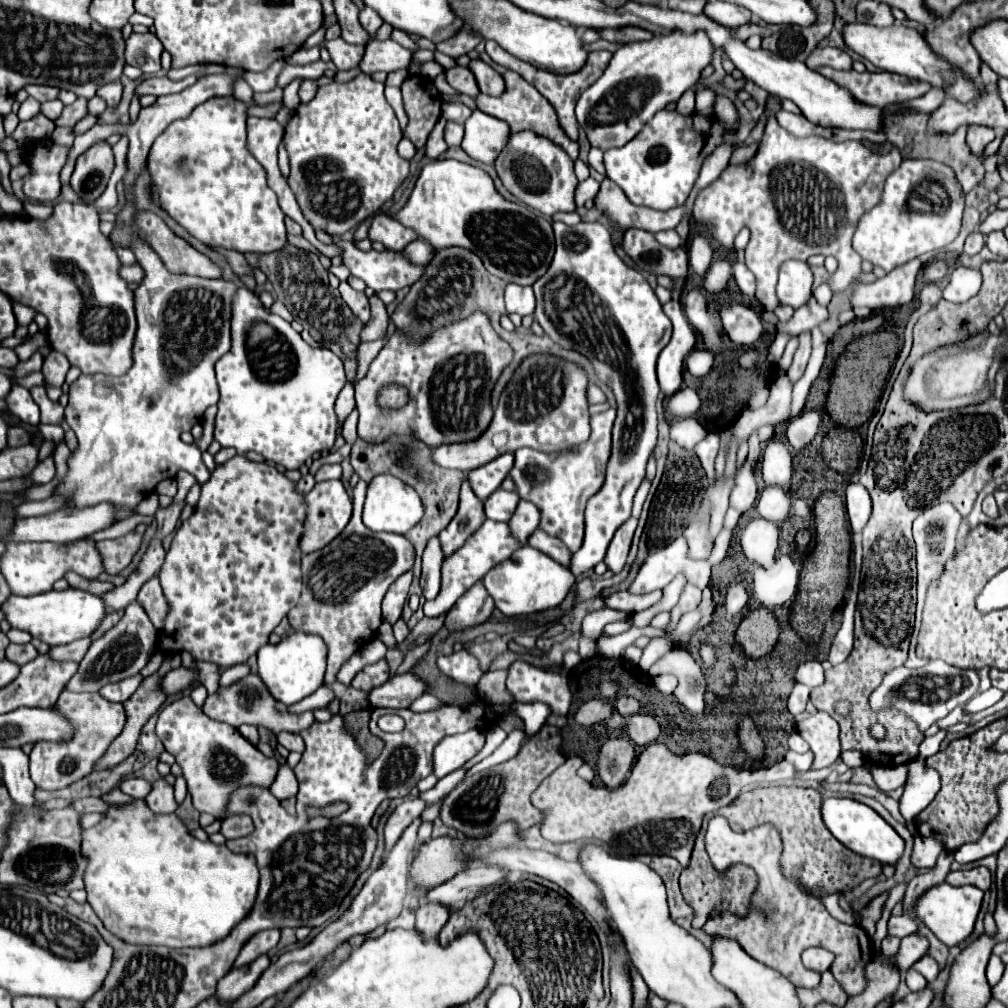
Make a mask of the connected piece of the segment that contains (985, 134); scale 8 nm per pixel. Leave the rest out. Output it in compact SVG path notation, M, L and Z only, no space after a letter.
M968 126L968 134L966 134L966 144L970 146L974 156L980 156L984 152L984 146L988 142L992 142L996 138L992 128L980 128L980 126Z

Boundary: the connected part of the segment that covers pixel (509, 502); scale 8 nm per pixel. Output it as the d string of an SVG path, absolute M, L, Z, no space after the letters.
M498 488L494 494L490 494L490 498L484 502L484 511L487 518L494 522L508 522L518 506L520 498L516 492L506 492L502 488Z

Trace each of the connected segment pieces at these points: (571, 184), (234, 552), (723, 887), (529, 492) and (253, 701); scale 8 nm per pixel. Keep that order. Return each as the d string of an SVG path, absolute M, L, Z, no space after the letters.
M518 132L512 134L504 152L496 160L496 172L504 186L526 206L552 216L556 212L574 212L574 190L578 186L578 178L574 174L574 162L570 156L544 136L536 136L534 132Z
M234 456L228 462L220 464L214 468L212 476L208 482L202 484L202 492L200 492L200 500L192 512L192 516L188 520L184 520L180 524L180 528L174 534L174 540L170 544L170 550L166 552L166 560L160 568L160 584L164 590L164 596L168 600L168 618L164 620L164 628L158 634L156 640L156 650L162 654L174 654L174 652L190 652L196 660L204 660L204 662L216 662L220 666L234 666L240 662L248 662L250 656L254 656L258 652L260 646L264 646L268 642L270 632L280 624L280 620L290 612L290 608L294 608L298 604L300 598L300 590L302 590L302 570L300 570L300 560L302 560L302 552L300 552L300 536L304 532L304 516L306 516L306 508L304 508L304 494L296 492L296 482L288 480L282 472L278 472L274 466L270 464L260 464L260 462L252 462L246 456Z
M702 824L702 830L696 838L696 844L694 844L694 852L692 852L692 860L690 860L690 866L682 870L682 876L680 876L680 888L682 888L682 894L684 894L684 900L694 908L696 912L696 918L692 922L694 928L702 928L704 922L708 920L710 912L712 910L734 910L738 912L740 916L748 910L748 904L750 904L750 896L752 892L756 890L756 876L752 872L752 868L746 868L746 866L734 866L730 868L726 874L718 874L712 866L712 862L708 860L708 854L706 854L706 848L704 848L704 832L706 832L706 824Z
M614 408L594 414L590 420L592 424L590 438L568 452L546 454L532 448L520 448L514 454L516 460L514 460L514 470L510 470L510 476L516 484L516 492L520 494L520 498L532 500L532 504L540 508L540 528L544 528L544 532L548 532L550 536L560 538L570 552L576 552L582 546L584 506L586 500L600 490L602 478L606 474L614 418L616 418Z
M248 674L246 678L242 678L242 680L238 680L230 686L220 686L216 694L210 694L206 698L202 710L206 712L206 716L210 716L214 720L220 720L220 722L226 722L234 728L238 728L242 724L254 724L254 726L264 726L274 734L278 734L282 730L284 732L300 732L314 722L312 712L302 712L302 714L288 712L288 708L284 704L274 700L274 696L262 684L258 674Z

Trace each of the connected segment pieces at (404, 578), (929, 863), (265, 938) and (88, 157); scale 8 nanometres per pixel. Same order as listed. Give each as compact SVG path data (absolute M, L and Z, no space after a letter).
M406 572L386 592L384 602L382 602L382 614L384 614L386 622L394 624L402 616L402 606L404 606L406 598L408 598L410 582L412 582L412 572Z
M914 834L914 850L912 850L910 860L916 868L932 868L940 852L944 852L944 846L940 844L940 840L932 836Z
M262 930L258 934L254 934L244 948L240 950L240 956L234 962L234 968L242 968L246 964L250 964L252 960L256 960L258 956L266 954L268 950L272 950L280 940L280 930Z
M96 142L78 160L70 178L72 190L84 202L94 202L104 190L114 170L112 148L106 142Z

